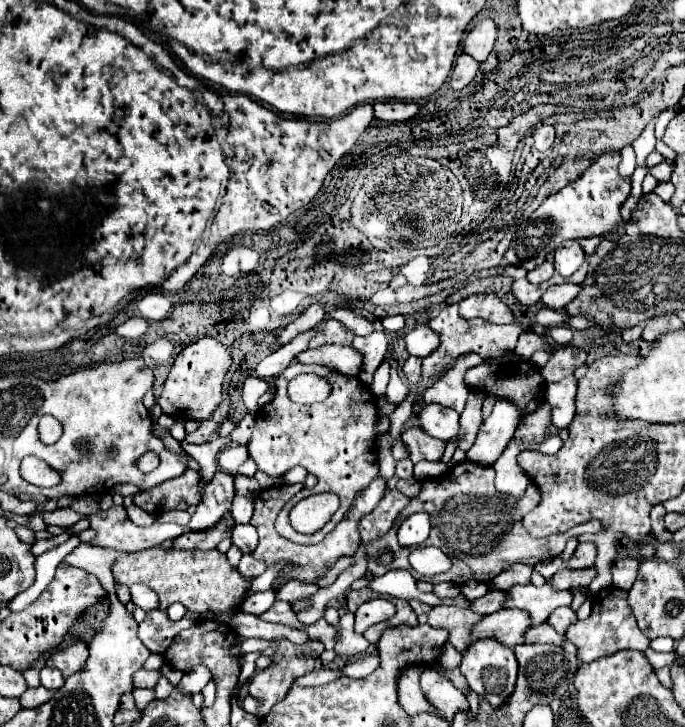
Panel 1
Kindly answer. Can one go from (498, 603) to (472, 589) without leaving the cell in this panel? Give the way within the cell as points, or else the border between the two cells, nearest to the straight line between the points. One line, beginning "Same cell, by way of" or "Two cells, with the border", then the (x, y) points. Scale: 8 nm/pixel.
Two cells, with the border (470, 600), (478, 599), (482, 596), (485, 596), (489, 592), (489, 589)

